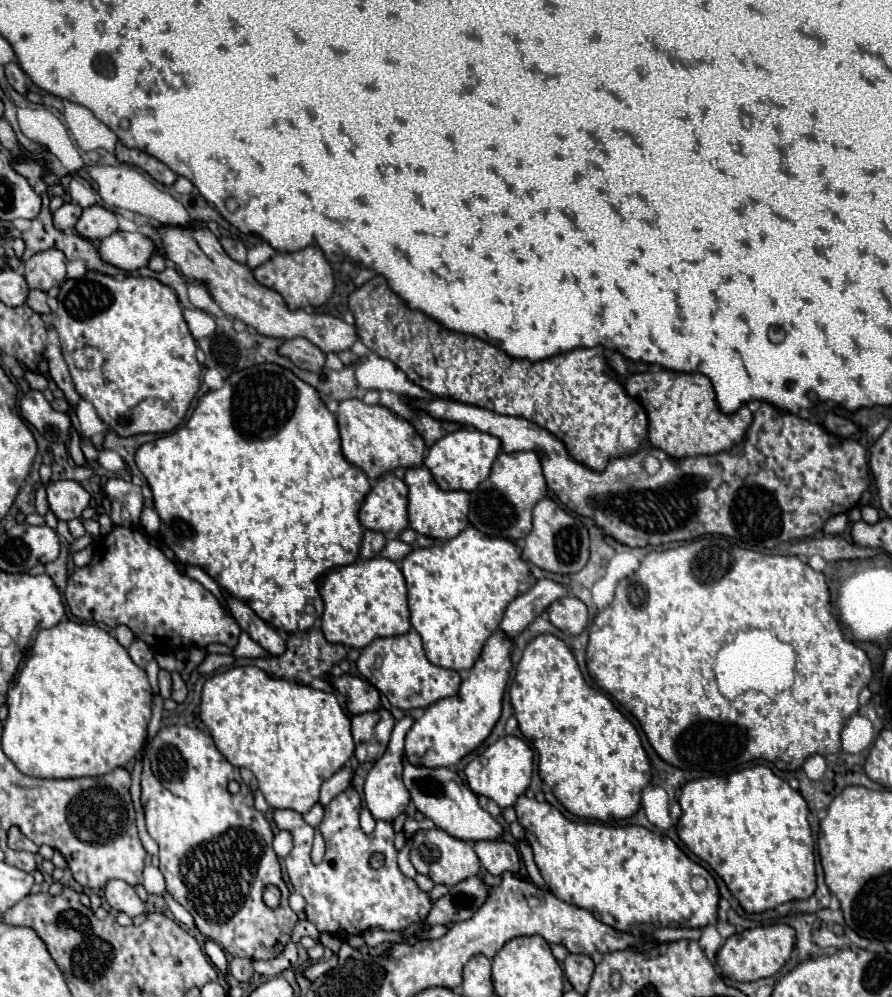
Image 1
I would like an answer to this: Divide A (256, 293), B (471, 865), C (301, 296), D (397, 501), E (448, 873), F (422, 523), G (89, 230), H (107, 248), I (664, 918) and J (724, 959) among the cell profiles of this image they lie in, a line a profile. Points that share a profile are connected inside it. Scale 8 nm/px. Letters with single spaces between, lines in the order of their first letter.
A
B E
C
D
F
G
H
I
J

